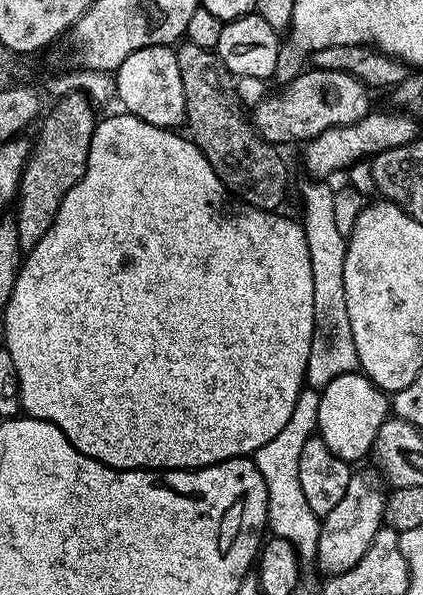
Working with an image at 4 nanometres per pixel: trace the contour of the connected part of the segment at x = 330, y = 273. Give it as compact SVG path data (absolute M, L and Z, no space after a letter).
M306 177L299 190L303 202L301 223L309 249L309 262L313 275L313 306L315 332L311 339L309 362L304 376L306 385L322 390L341 374L359 368L356 343L353 342L349 310L345 301L344 268L347 239L338 231L335 221L334 194L336 189L321 178Z

